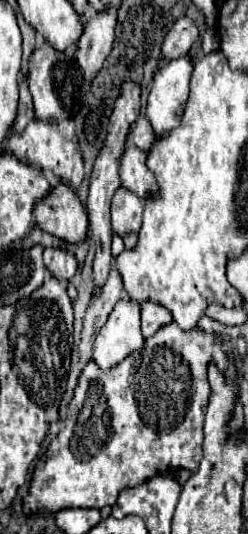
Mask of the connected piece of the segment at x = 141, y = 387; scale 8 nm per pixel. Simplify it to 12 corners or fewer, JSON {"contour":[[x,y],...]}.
{"contour":[[217,334],[85,364],[23,514],[113,506],[203,458]]}

